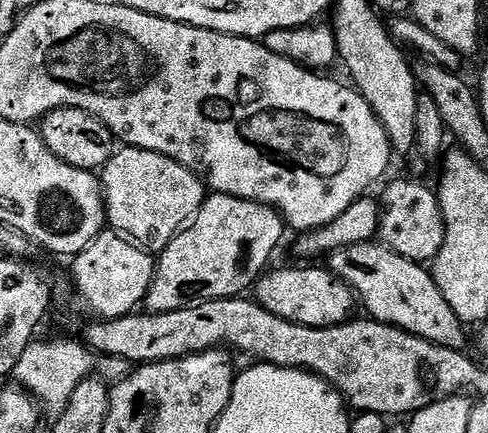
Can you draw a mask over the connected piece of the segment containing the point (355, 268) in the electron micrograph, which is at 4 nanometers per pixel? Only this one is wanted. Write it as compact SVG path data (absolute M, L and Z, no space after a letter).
M383 242L341 248L339 252L331 253L327 260L328 271L351 286L357 301L368 311L365 313L371 319L401 328L418 338L452 348L456 352L469 347L458 314L450 310L450 302L446 302L431 271L421 261L402 258L402 254Z

